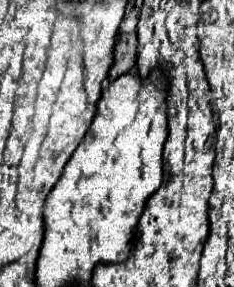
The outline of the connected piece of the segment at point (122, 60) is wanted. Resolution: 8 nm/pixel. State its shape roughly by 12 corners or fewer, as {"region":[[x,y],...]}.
{"region":[[136,32],[120,34],[108,80],[130,72],[136,64]]}

